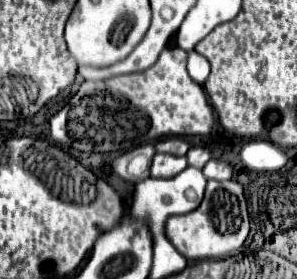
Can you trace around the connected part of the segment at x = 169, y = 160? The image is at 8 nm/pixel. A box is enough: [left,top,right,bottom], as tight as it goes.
[151,153,187,179]

